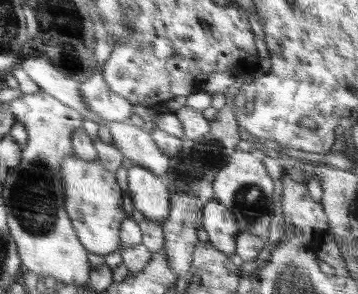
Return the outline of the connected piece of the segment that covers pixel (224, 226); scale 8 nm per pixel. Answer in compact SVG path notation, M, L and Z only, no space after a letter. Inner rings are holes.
M213 198L207 201L202 214L202 226L207 231L210 243L228 257L235 254L236 238L240 231L231 210Z

